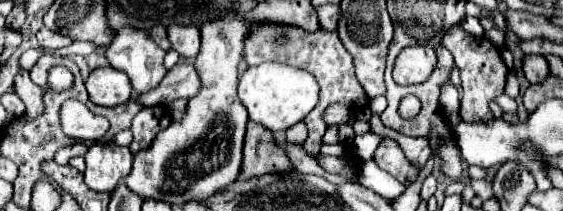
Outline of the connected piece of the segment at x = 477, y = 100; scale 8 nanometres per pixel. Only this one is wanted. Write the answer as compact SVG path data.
M459 24L453 26L451 30L447 30L441 42L453 54L455 66L459 68L461 88L463 88L463 100L461 100L461 108L459 108L461 118L465 122L487 122L489 118L493 118L493 114L489 110L489 102L493 98L497 98L499 94L503 94L505 76L507 76L507 68L501 60L497 46L489 38L467 34Z

